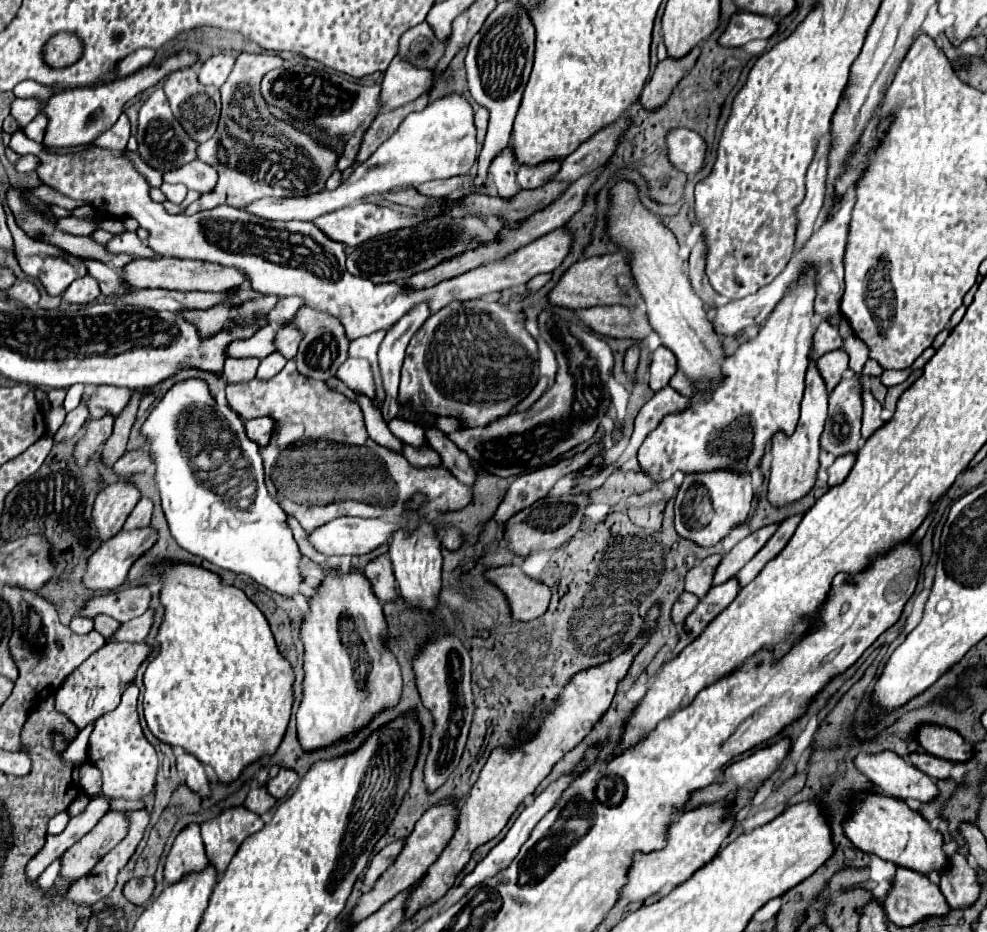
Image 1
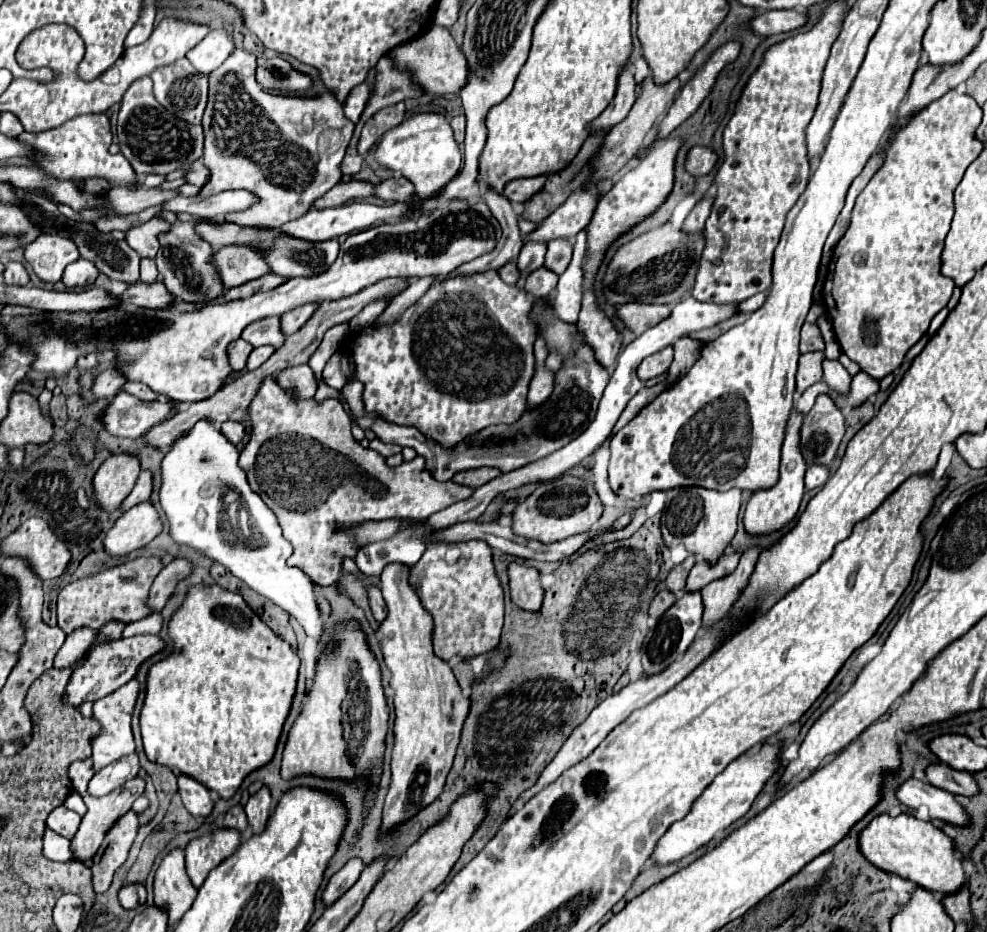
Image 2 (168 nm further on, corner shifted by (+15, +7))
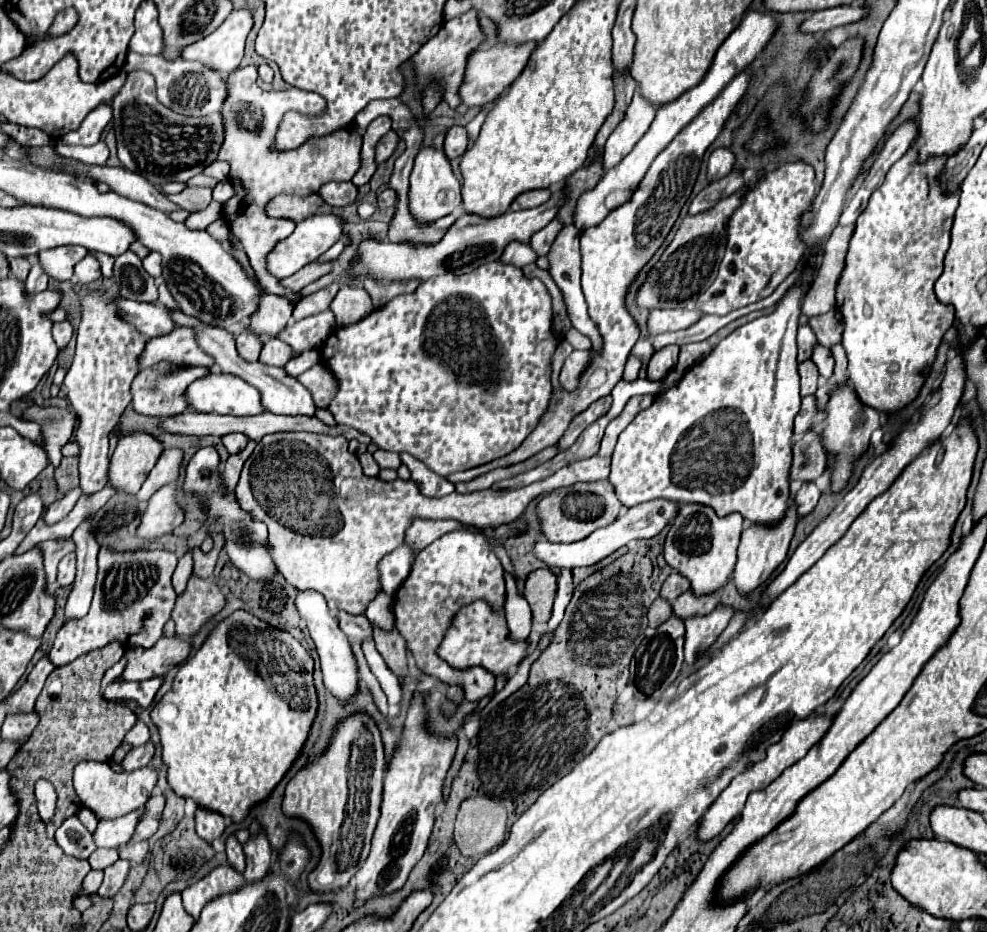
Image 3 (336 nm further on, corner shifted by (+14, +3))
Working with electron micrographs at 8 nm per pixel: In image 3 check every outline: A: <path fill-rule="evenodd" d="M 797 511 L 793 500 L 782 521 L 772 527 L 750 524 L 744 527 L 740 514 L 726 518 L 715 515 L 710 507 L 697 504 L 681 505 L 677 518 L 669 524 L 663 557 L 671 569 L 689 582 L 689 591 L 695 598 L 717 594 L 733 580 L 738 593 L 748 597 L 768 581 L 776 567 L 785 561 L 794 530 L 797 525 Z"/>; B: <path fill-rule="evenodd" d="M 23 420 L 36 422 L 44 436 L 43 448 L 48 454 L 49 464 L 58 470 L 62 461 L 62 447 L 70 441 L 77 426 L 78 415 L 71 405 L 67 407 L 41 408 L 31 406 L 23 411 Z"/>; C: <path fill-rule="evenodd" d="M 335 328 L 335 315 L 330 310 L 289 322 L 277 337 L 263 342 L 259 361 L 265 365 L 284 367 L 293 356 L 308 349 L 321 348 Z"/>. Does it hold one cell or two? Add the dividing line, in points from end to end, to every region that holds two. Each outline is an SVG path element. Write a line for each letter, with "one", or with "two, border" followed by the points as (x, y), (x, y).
A: two, border (744, 527), (737, 547), (736, 562), (731, 579)
B: one
C: two, border (276, 337), (283, 340), (296, 354)

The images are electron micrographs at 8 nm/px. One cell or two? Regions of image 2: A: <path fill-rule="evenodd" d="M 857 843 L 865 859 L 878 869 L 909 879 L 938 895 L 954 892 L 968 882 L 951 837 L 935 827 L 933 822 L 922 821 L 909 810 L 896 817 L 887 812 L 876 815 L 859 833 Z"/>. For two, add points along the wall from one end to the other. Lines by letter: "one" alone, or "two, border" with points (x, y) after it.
A: one

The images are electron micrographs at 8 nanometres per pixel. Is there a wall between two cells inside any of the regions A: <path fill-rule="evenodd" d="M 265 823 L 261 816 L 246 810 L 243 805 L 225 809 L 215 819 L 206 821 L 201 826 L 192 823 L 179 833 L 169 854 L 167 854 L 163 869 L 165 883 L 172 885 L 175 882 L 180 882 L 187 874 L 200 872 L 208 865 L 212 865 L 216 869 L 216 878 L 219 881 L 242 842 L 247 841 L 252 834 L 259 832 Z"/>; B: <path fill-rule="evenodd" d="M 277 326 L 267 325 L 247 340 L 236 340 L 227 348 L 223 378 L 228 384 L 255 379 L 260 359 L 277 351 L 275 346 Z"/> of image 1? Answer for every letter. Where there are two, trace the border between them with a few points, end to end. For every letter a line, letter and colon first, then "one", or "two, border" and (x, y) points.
A: two, border (200, 826), (201, 841), (209, 864)
B: two, border (229, 357), (255, 356), (259, 359)

